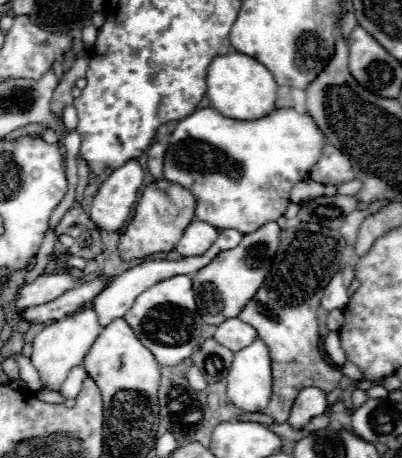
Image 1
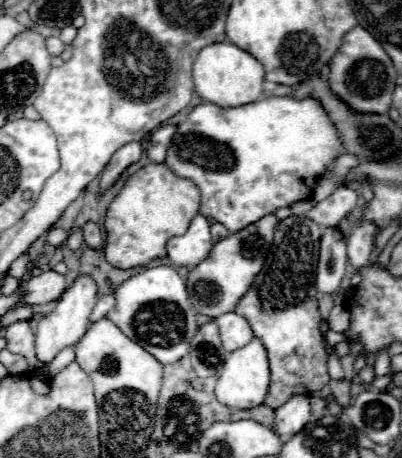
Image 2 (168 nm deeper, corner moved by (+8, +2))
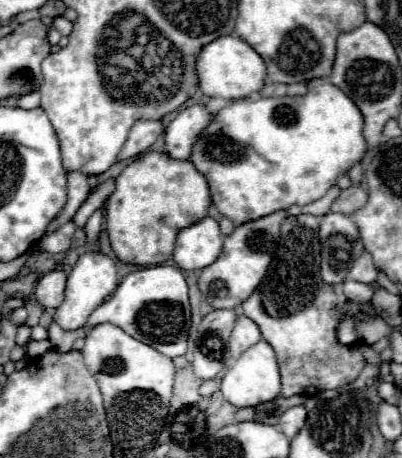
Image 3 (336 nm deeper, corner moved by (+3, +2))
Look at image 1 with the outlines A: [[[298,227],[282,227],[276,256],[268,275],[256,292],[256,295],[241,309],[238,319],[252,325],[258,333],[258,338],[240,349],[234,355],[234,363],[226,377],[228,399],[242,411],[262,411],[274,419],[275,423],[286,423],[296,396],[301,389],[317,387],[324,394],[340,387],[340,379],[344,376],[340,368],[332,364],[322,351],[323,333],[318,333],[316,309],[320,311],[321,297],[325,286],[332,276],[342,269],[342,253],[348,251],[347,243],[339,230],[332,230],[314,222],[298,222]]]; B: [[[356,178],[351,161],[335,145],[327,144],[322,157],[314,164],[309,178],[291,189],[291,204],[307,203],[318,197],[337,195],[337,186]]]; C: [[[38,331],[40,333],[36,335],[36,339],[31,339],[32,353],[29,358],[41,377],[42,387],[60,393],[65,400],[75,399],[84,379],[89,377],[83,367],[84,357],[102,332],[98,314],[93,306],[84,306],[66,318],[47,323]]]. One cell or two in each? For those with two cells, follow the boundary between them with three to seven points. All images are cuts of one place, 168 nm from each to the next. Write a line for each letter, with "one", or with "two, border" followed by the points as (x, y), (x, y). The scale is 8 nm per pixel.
A: two, border (258, 338), (268, 349), (272, 373), (271, 395), (263, 412)
B: two, border (308, 179), (322, 183), (336, 186)
C: two, border (82, 365), (76, 364), (67, 373), (57, 391)

